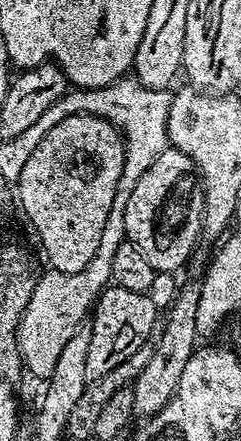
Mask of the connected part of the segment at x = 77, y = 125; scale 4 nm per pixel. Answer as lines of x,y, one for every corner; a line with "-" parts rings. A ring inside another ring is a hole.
94,115
67,117
33,150
16,182
20,211
30,218
51,268
80,273
96,257
117,181
124,170
126,140
108,120

